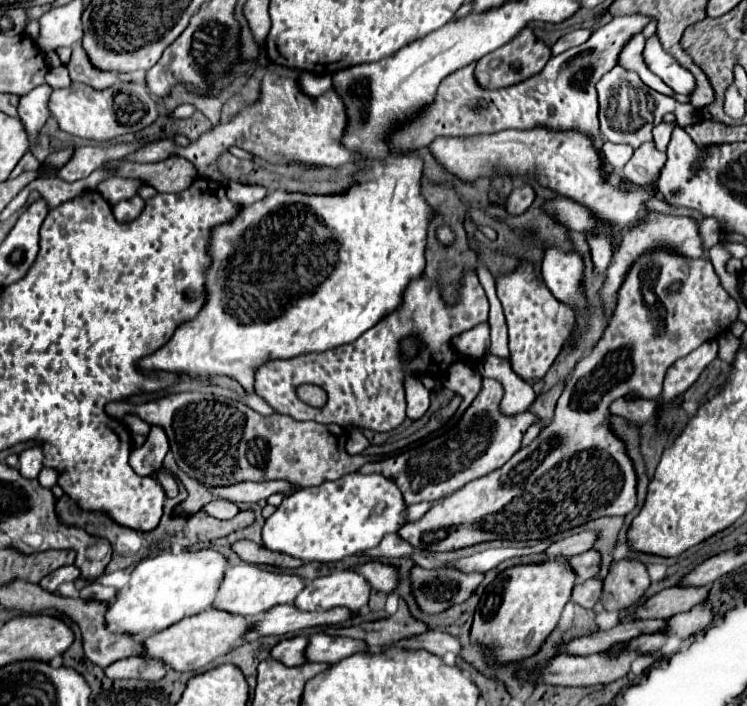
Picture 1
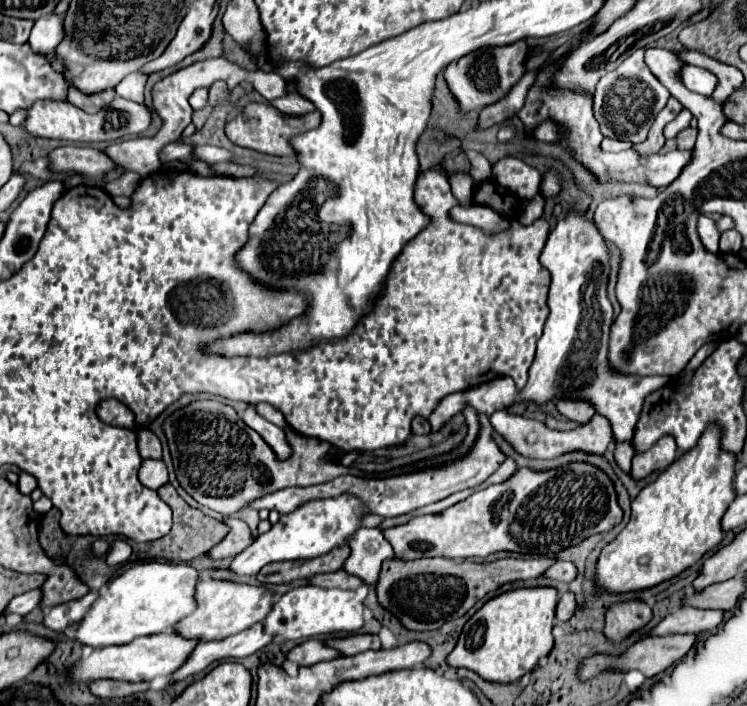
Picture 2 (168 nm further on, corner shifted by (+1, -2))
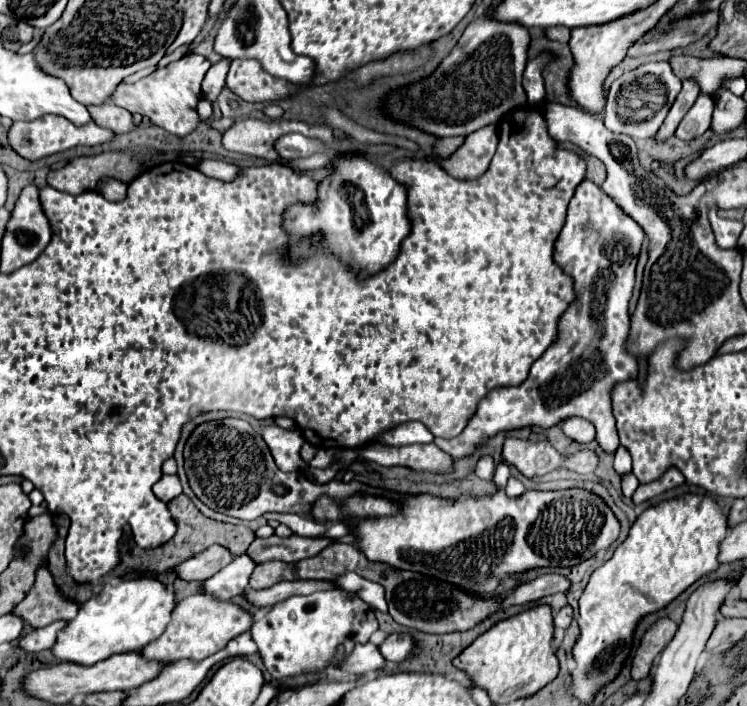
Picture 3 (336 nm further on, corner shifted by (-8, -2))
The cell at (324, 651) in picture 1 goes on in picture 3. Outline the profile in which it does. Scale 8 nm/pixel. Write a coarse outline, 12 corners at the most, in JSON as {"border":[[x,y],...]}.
{"border":[[407,632],[391,634],[379,644],[385,660],[403,662],[413,650]]}

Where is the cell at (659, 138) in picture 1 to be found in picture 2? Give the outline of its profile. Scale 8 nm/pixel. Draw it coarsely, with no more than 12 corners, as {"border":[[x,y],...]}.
{"border":[[690,110],[682,112],[664,128],[666,138],[688,128],[692,122]]}

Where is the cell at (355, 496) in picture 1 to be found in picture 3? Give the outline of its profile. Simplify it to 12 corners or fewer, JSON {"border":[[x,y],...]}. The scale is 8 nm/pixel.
{"border":[[233,558],[205,580],[205,592],[231,600],[247,588],[257,562]]}

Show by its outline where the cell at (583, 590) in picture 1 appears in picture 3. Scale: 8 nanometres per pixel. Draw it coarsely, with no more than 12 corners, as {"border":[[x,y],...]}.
{"border":[[567,604],[557,612],[555,626],[567,628],[573,608]]}

